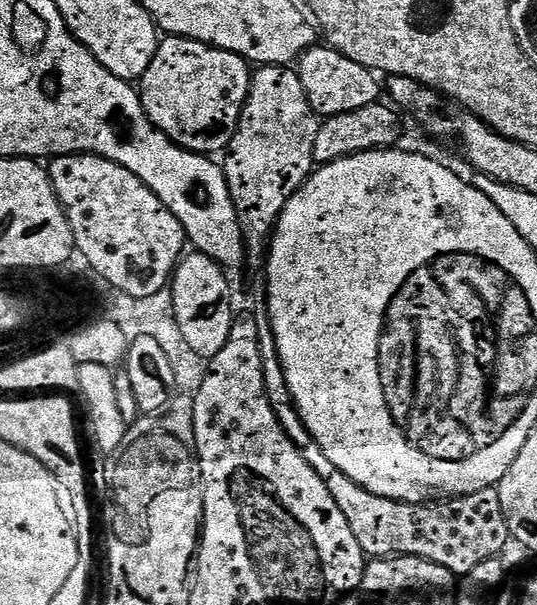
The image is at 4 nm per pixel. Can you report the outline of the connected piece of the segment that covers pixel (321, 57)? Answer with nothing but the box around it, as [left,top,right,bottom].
[296,45,384,117]

